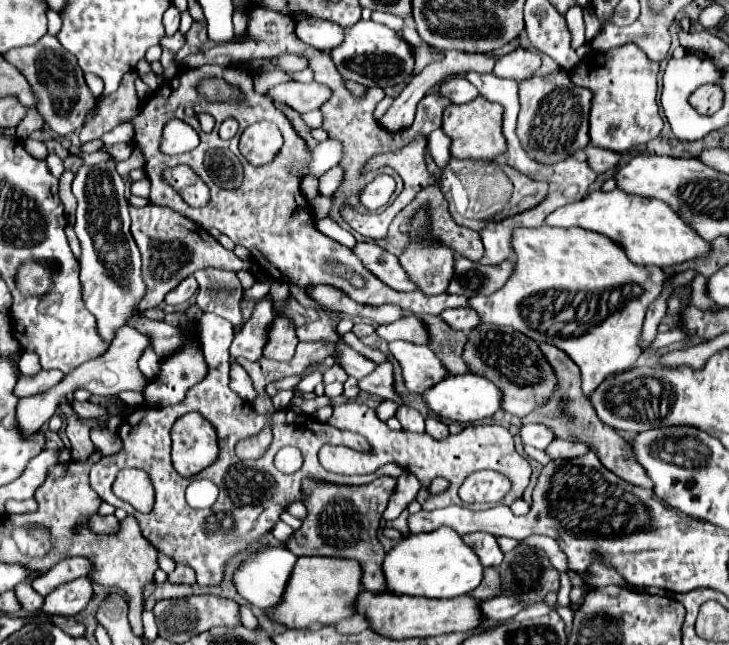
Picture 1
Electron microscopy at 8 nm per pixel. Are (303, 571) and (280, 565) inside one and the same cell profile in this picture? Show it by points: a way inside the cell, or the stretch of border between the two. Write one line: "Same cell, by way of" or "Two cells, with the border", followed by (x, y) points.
Two cells, with the border (269, 612), (275, 610), (282, 603), (284, 592), (287, 591), (288, 580), (292, 575), (294, 566), (298, 561), (298, 557)

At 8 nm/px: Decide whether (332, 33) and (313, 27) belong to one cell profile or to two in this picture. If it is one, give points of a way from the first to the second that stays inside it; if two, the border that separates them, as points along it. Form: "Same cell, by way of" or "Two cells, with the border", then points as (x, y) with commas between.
Same cell, by way of (322, 33)

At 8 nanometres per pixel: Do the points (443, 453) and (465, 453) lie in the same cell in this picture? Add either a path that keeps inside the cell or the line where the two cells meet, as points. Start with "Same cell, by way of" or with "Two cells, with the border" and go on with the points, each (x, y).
Same cell, by way of (463, 451)

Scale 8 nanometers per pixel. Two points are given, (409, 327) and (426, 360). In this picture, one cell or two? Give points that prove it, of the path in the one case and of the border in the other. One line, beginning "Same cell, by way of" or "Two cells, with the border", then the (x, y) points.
Two cells, with the border (389, 343), (401, 340), (412, 344), (429, 345)

